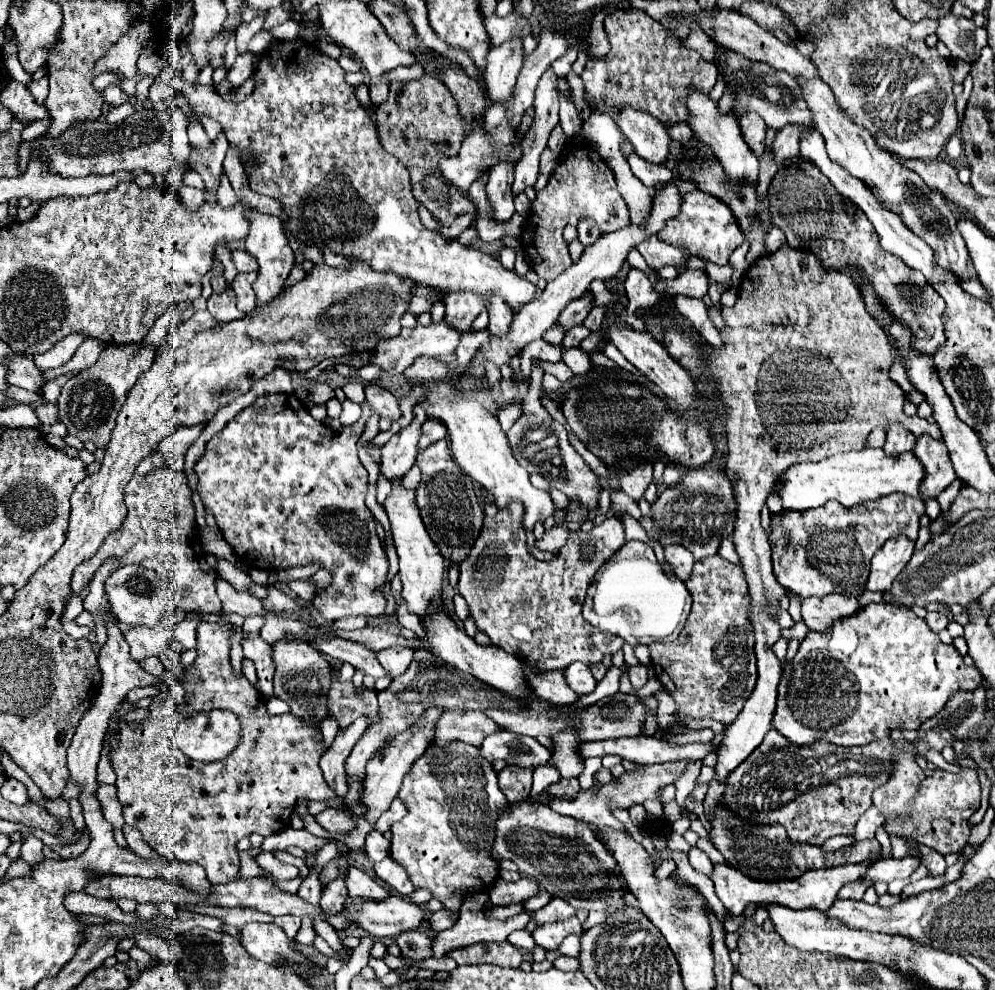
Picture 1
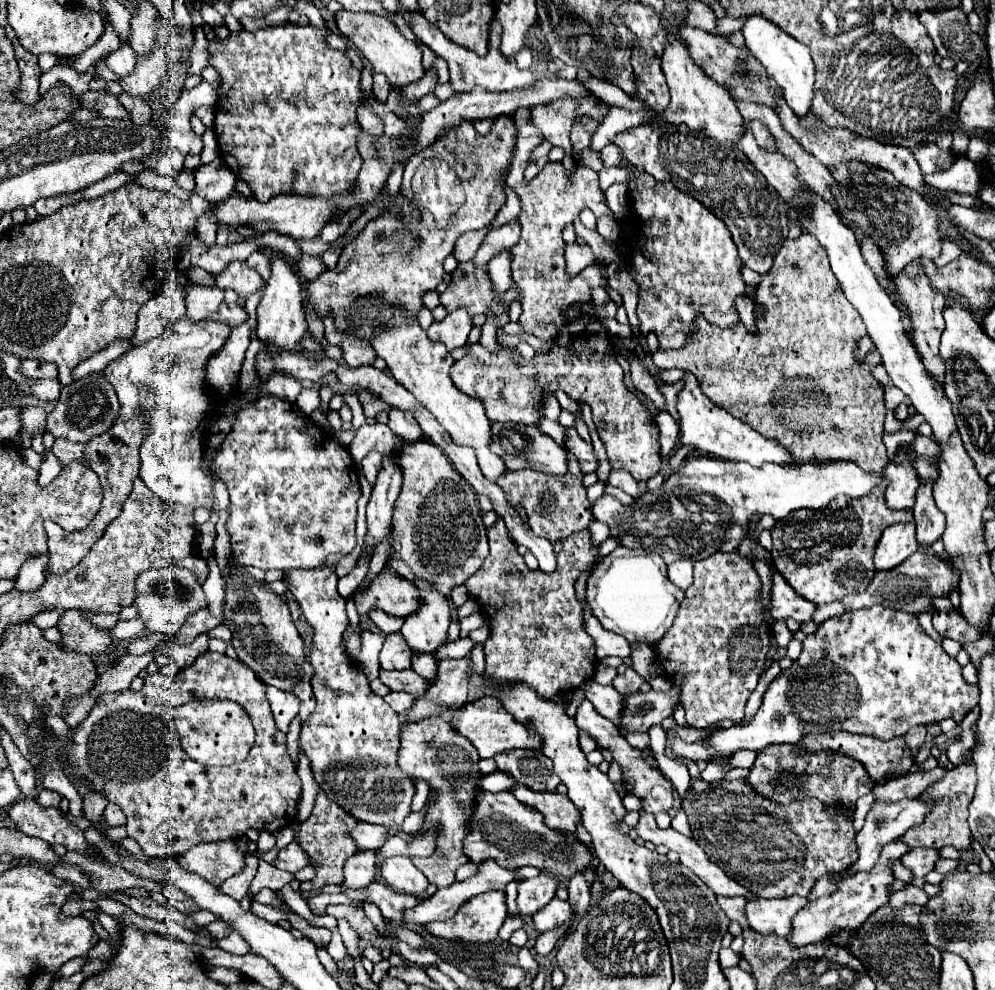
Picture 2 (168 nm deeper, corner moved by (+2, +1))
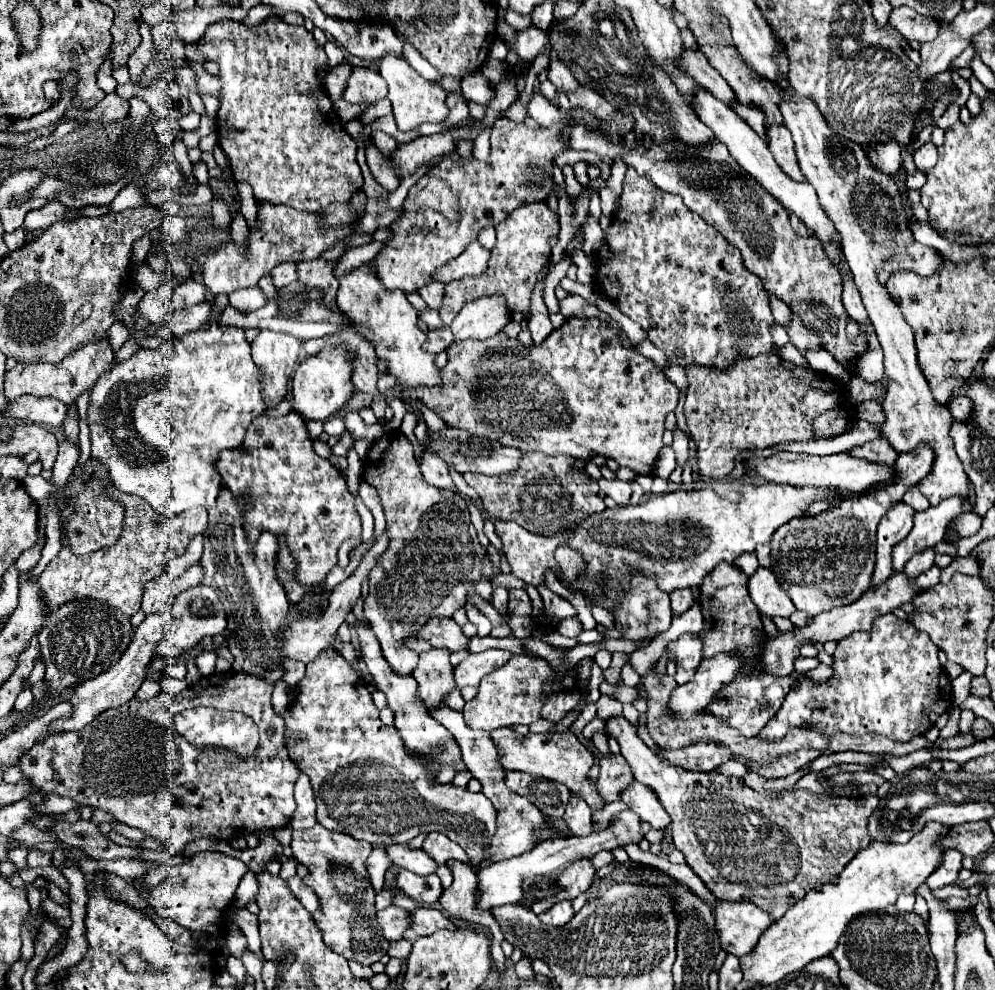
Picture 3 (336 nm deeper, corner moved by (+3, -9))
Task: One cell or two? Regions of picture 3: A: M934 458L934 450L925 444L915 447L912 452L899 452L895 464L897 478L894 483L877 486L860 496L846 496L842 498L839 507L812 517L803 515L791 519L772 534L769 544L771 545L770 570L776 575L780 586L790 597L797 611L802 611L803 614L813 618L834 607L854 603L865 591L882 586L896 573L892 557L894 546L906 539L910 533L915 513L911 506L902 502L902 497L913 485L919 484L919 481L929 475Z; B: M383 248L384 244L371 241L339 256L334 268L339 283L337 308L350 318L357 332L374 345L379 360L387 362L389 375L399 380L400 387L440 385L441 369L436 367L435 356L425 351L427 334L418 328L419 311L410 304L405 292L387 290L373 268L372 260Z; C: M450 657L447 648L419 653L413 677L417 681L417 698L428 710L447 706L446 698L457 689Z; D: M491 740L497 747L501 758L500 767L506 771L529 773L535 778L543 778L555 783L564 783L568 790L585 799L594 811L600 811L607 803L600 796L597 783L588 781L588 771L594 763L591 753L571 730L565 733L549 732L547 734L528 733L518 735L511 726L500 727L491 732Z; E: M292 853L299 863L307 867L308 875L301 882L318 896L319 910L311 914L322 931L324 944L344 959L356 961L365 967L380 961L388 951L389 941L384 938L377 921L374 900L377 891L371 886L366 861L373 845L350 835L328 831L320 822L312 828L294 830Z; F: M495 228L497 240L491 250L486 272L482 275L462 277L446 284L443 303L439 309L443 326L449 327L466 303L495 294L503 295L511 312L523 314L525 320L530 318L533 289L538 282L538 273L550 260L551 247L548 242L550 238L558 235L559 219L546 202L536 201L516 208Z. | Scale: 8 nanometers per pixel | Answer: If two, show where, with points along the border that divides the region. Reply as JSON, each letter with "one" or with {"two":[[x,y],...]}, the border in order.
{"A":{"two":[[901,502],[896,502],[881,517],[877,525],[871,587]]},"B":{"two":[[371,262],[364,262],[336,277]]},"C":"one","D":"one","E":"one","F":"one"}

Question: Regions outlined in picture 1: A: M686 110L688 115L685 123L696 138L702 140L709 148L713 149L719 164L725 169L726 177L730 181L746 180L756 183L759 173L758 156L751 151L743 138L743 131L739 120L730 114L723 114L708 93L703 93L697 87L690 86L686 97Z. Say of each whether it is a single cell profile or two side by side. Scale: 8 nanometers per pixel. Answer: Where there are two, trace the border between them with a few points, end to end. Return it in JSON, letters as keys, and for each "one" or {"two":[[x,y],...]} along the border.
{"A":"one"}

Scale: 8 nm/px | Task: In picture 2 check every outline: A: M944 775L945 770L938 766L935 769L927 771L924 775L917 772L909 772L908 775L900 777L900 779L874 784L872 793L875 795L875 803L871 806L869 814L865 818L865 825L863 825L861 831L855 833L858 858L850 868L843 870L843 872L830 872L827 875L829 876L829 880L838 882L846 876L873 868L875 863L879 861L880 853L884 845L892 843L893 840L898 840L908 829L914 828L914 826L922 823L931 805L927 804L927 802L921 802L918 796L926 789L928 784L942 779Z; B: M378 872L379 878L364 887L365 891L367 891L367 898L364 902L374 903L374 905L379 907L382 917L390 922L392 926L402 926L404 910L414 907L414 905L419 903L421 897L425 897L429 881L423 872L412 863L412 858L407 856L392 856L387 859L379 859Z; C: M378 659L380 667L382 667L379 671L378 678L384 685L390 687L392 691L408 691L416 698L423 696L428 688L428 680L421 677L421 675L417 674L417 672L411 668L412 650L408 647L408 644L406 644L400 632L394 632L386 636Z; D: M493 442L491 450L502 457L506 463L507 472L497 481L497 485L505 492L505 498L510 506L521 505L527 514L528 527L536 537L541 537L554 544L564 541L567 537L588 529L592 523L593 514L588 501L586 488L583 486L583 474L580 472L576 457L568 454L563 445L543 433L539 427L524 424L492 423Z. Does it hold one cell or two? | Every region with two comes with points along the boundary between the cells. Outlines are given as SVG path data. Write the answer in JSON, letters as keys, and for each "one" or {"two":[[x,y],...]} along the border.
{"A":{"two":[[917,797],[910,796],[895,801],[880,798],[875,802]]},"B":{"two":[[378,878],[394,890],[420,898]]},"C":{"two":[[381,668],[396,669],[410,668]]},"D":{"two":[[568,454],[567,470],[561,476],[528,468],[507,470]]}}

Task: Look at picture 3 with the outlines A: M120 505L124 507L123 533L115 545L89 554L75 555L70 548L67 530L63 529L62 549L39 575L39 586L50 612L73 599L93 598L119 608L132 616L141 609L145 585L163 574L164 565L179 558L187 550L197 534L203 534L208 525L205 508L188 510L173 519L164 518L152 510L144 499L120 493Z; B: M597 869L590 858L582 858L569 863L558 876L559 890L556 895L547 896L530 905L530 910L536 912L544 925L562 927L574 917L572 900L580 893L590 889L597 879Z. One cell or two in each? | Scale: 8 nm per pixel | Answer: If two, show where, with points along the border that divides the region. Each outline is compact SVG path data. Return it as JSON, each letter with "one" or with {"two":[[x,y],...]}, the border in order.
{"A":"one","B":{"two":[[571,900],[564,899],[558,901],[544,910],[539,916]]}}

